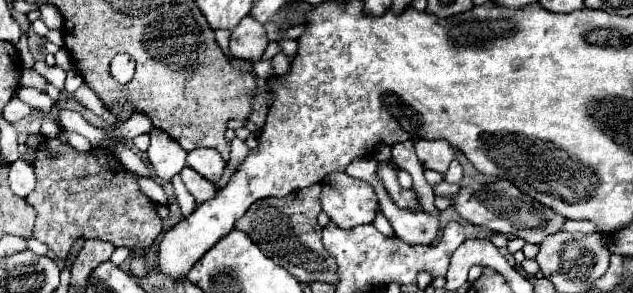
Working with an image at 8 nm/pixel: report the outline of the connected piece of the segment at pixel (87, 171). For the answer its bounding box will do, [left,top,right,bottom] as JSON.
[26,137,162,277]

